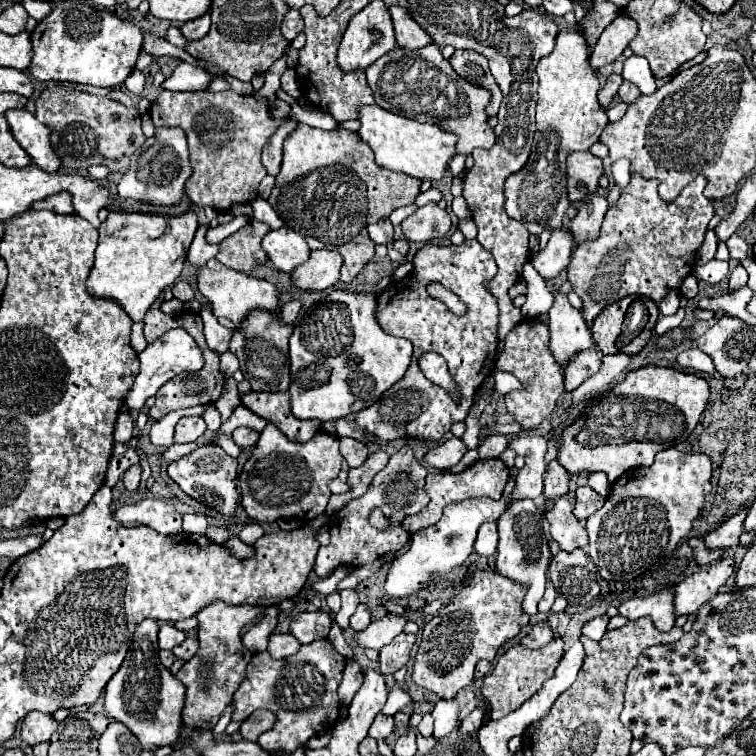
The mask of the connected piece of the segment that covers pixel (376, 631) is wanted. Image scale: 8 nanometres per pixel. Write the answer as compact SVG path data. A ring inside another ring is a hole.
M386 614L378 620L374 620L366 630L356 634L356 642L364 648L380 650L382 646L390 644L406 626L406 618L400 614Z

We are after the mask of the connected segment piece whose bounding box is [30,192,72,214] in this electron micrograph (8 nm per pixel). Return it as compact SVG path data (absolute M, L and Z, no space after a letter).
M62 192L62 194L50 196L50 198L42 200L42 202L36 202L30 210L54 210L54 212L60 212L60 214L68 214L68 212L72 212L70 194Z

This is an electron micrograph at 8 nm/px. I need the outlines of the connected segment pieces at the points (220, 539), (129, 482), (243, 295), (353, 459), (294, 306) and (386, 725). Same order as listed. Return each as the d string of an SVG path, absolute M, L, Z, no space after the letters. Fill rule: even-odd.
M208 526L206 536L208 536L214 543L223 544L232 537L233 534L228 529L222 527Z
M134 464L134 466L130 466L126 472L124 472L124 476L122 476L122 482L124 482L124 486L132 492L132 490L138 490L138 484L140 484L140 464Z
M216 258L208 260L202 268L198 268L196 288L210 302L214 316L230 318L234 324L240 324L242 318L246 318L246 314L256 310L256 308L276 310L280 306L278 304L278 292L276 292L274 284L270 284L266 280L246 276L246 274L242 274L238 270L232 270L232 268L224 266L224 264L216 262Z
M340 438L340 454L350 464L350 468L356 468L368 458L368 448L352 438Z
M293 300L291 302L283 304L281 307L280 319L287 324L294 324L300 309L302 308L302 302L300 300Z
M378 714L376 720L374 720L374 724L370 726L370 736L376 738L376 740L380 740L380 738L384 740L384 738L388 738L392 732L394 732L394 718L384 716L384 714Z

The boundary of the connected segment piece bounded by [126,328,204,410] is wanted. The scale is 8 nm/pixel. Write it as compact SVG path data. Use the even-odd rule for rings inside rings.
M172 328L162 334L162 338L156 338L156 342L150 342L140 354L140 374L136 376L130 392L126 394L126 404L130 410L142 410L146 398L154 396L160 386L164 386L168 380L182 372L196 372L204 366L202 352L196 344L196 340L184 330L184 328Z

